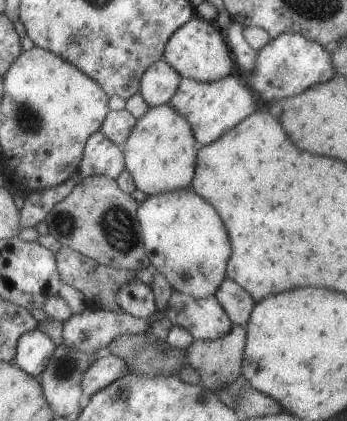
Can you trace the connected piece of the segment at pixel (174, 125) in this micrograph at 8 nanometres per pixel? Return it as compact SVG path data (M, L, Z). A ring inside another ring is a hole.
M165 103L164 105L149 106L149 111L143 113L143 117L137 119L133 131L123 143L123 153L125 167L135 181L136 189L149 195L159 195L165 191L175 191L175 189L188 189L192 186L193 177L196 173L198 146L193 134L193 129L189 121L173 109L173 105Z

